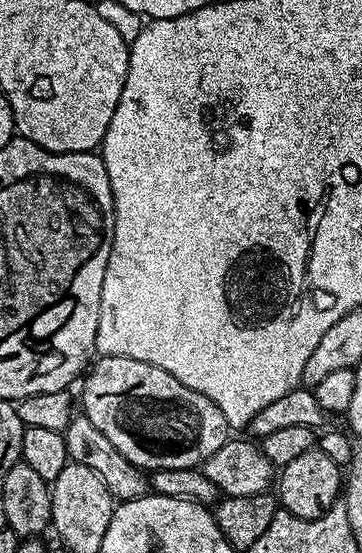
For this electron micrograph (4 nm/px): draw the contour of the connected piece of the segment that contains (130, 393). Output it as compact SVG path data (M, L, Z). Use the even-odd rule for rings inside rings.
M104 355L94 363L86 372L87 380L86 375L82 380L82 414L87 415L89 421L113 441L113 449L133 465L148 473L198 468L227 443L229 428L225 413L221 413L209 397L181 385L173 373L165 373L165 369L133 357Z

